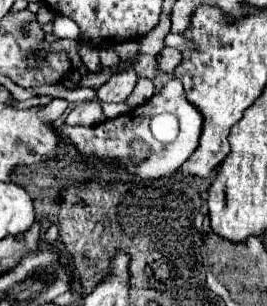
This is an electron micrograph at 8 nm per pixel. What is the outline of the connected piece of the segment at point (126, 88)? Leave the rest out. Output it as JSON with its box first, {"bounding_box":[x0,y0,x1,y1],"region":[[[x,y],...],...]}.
{"bounding_box":[97,66,137,102],"region":[[[129,66],[123,74],[113,74],[99,90],[97,98],[101,102],[125,102],[125,98],[131,94],[135,82],[137,82],[137,72],[133,66]]]}

